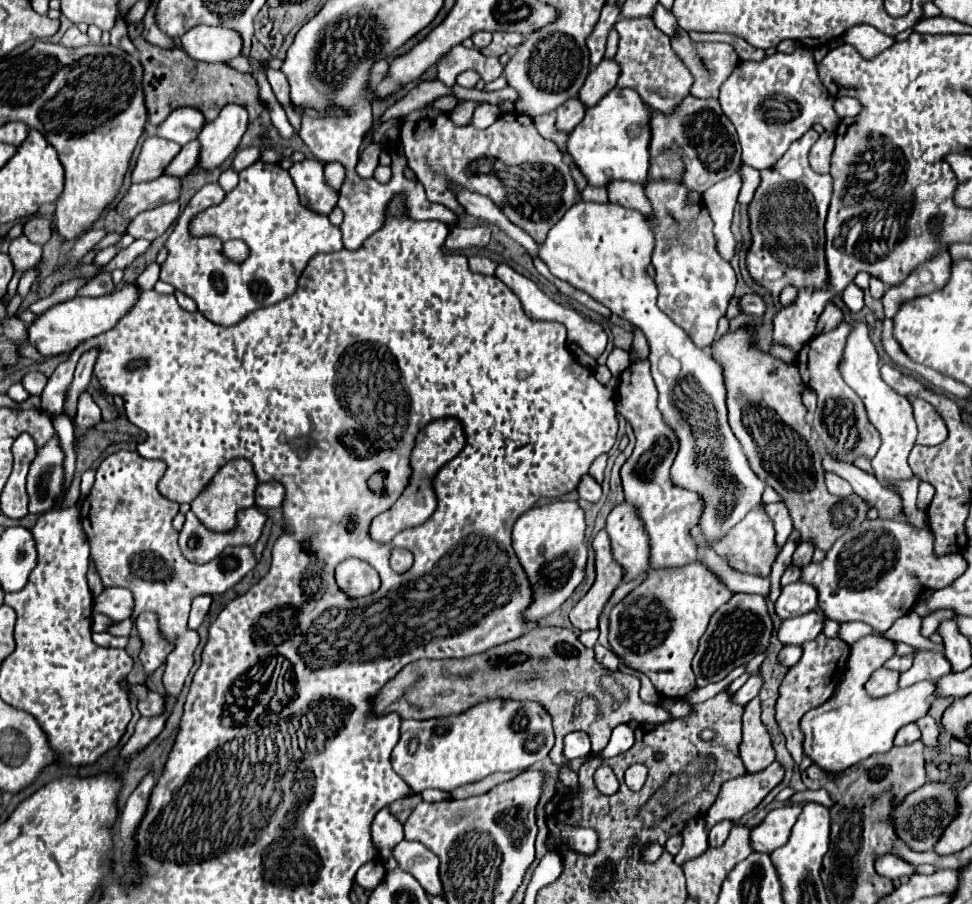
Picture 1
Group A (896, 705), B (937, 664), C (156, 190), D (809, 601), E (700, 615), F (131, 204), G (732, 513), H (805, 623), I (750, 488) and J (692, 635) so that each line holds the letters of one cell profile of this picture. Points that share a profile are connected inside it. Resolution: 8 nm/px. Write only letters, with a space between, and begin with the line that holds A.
A
B
C F
D
E J
G I
H

